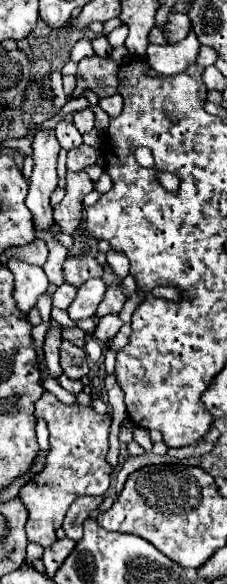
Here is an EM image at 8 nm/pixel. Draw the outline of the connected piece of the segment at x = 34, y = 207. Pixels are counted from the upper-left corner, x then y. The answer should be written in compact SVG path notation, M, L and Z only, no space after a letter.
M39 130L35 132L33 140L33 174L29 178L29 194L25 198L25 206L33 214L35 232L49 232L55 224L53 208L49 204L49 196L57 188L57 156L59 156L59 142L53 130Z

